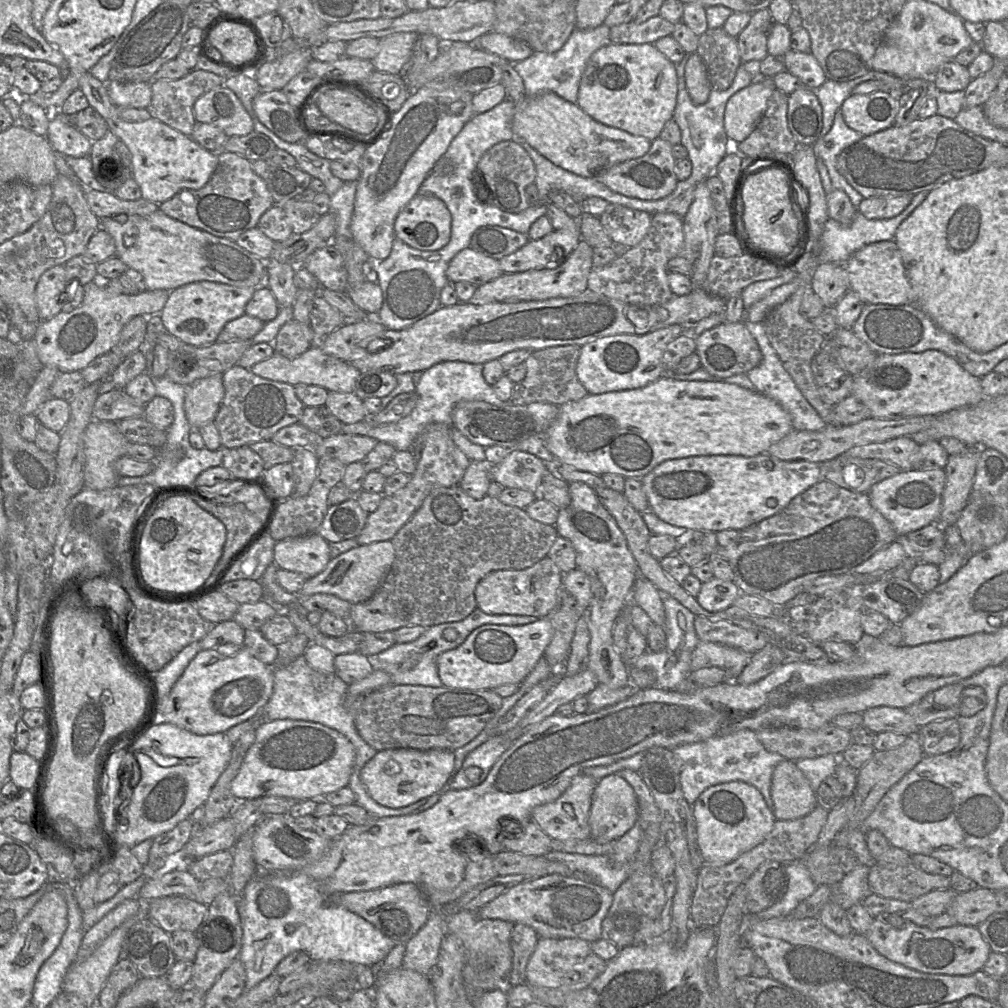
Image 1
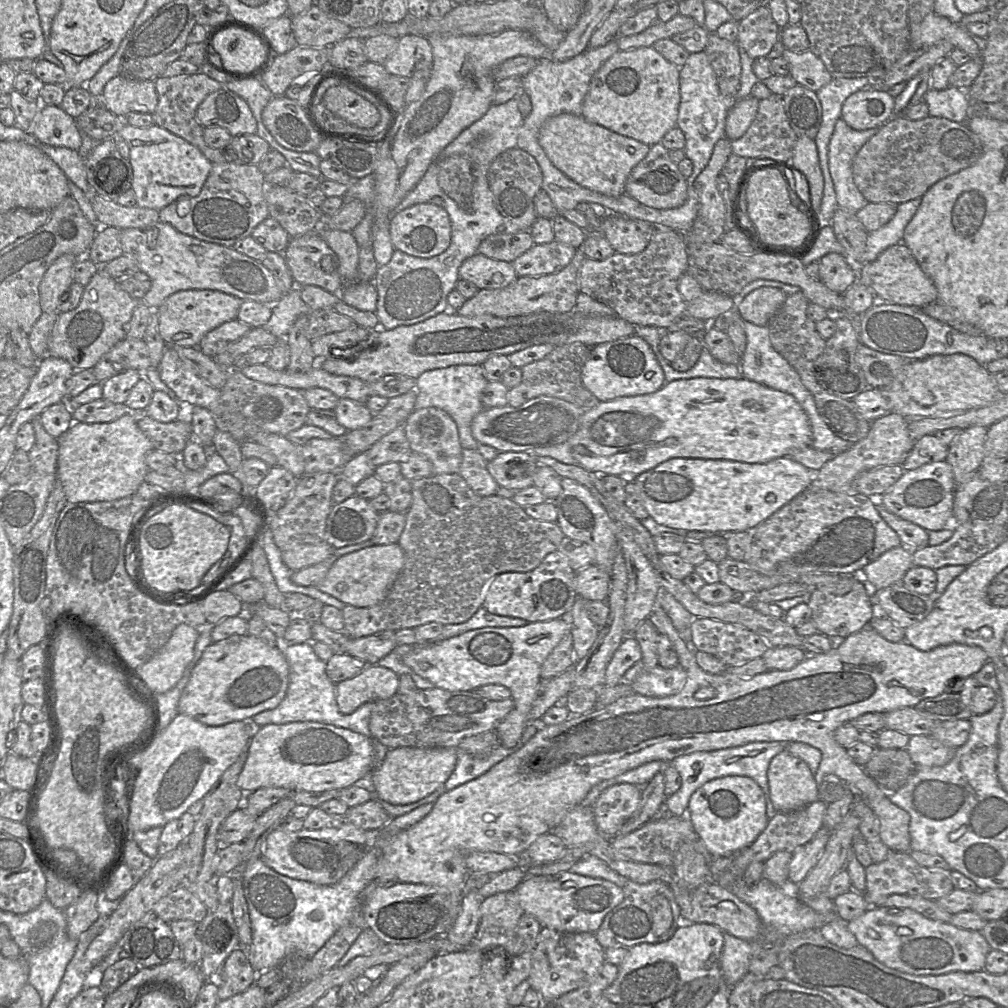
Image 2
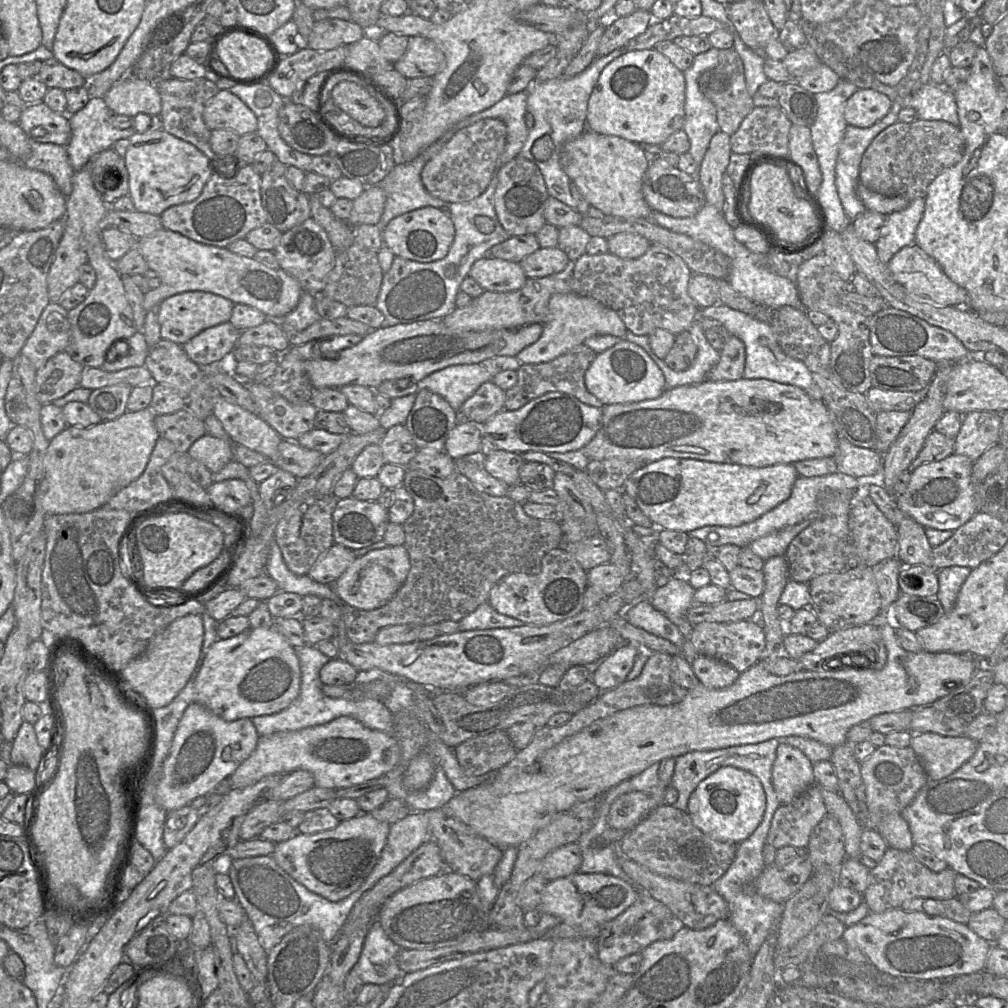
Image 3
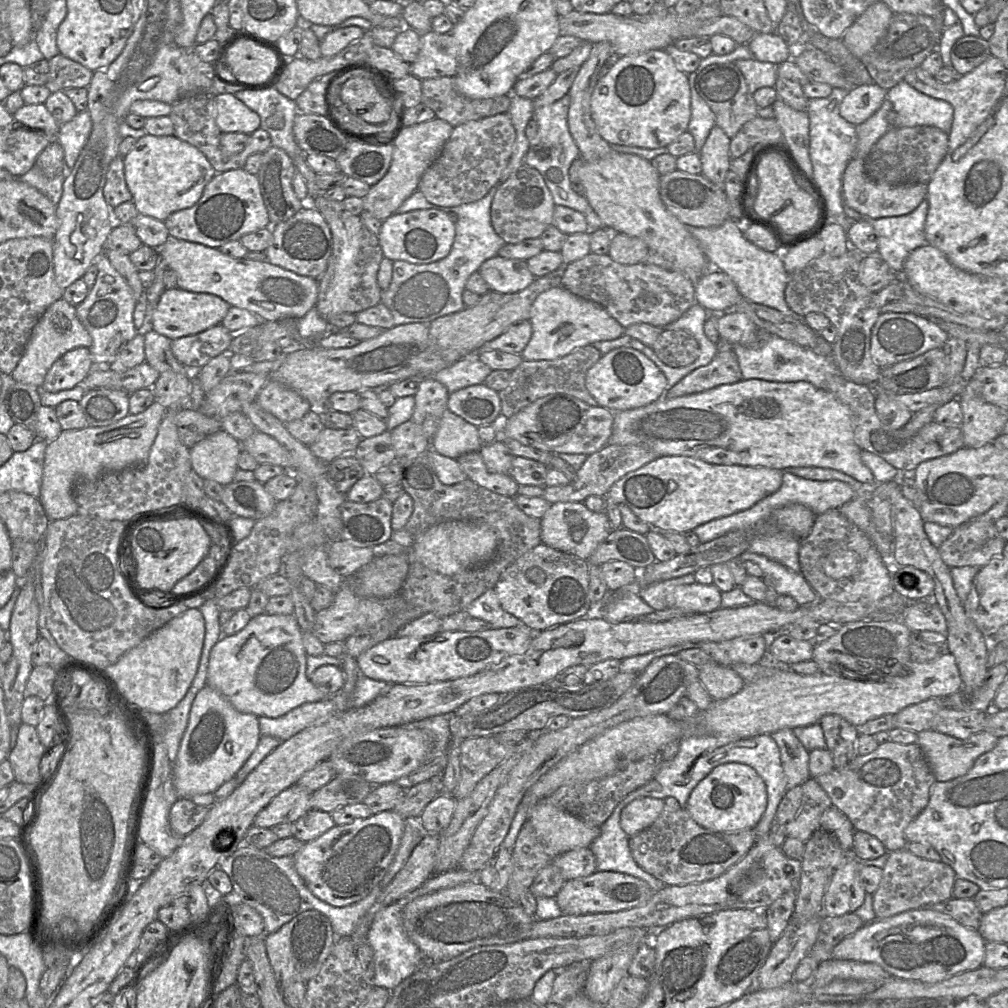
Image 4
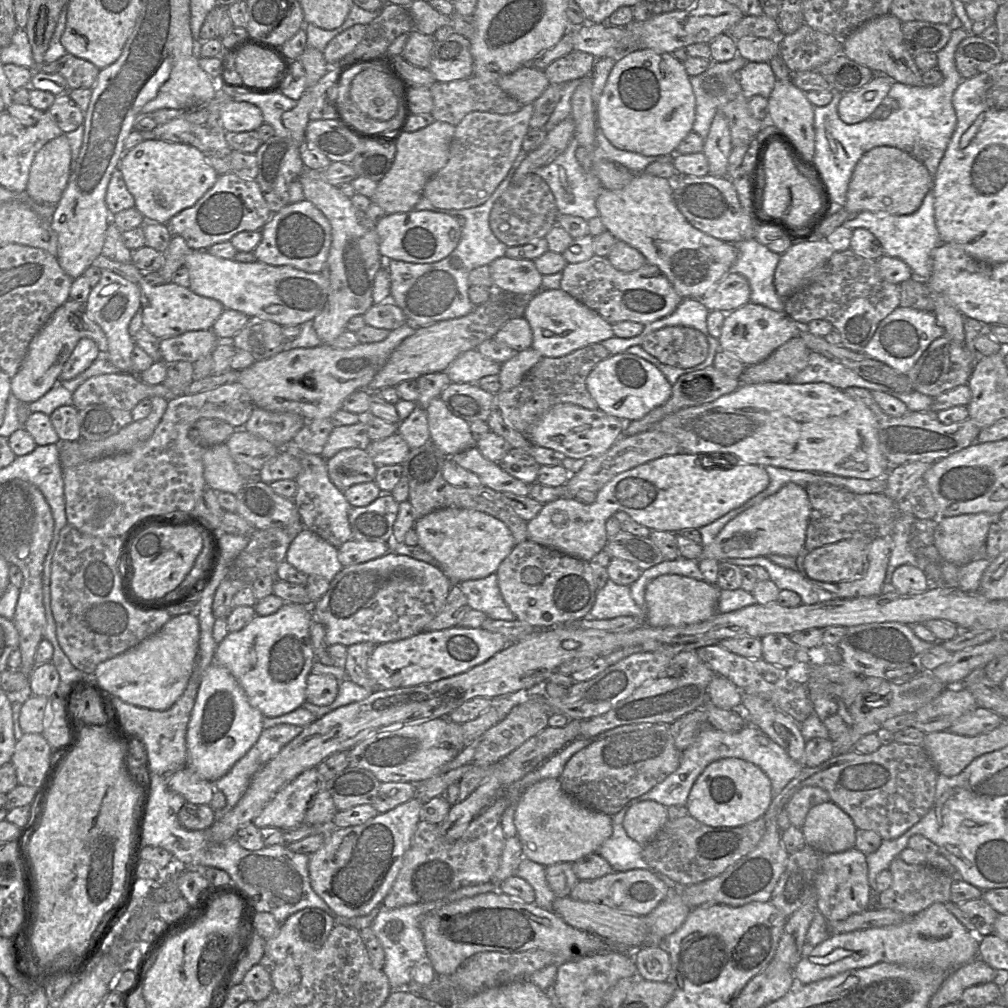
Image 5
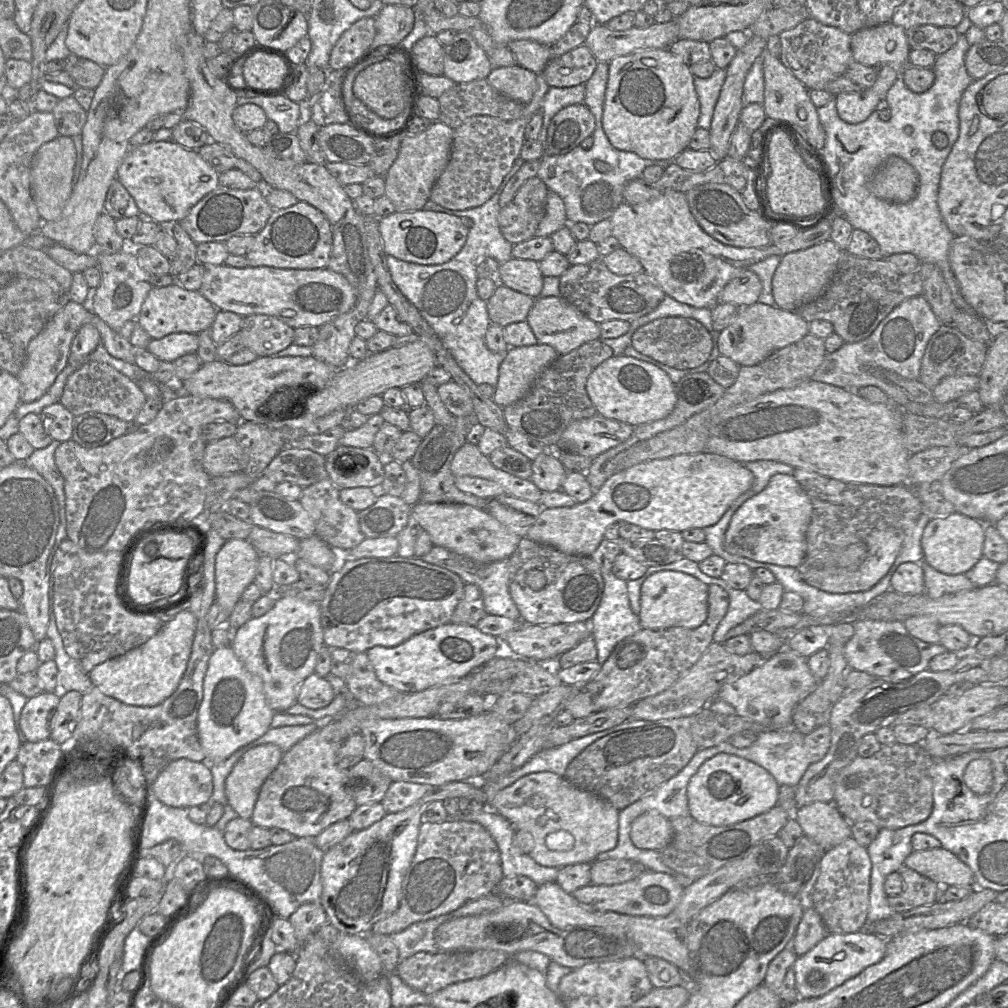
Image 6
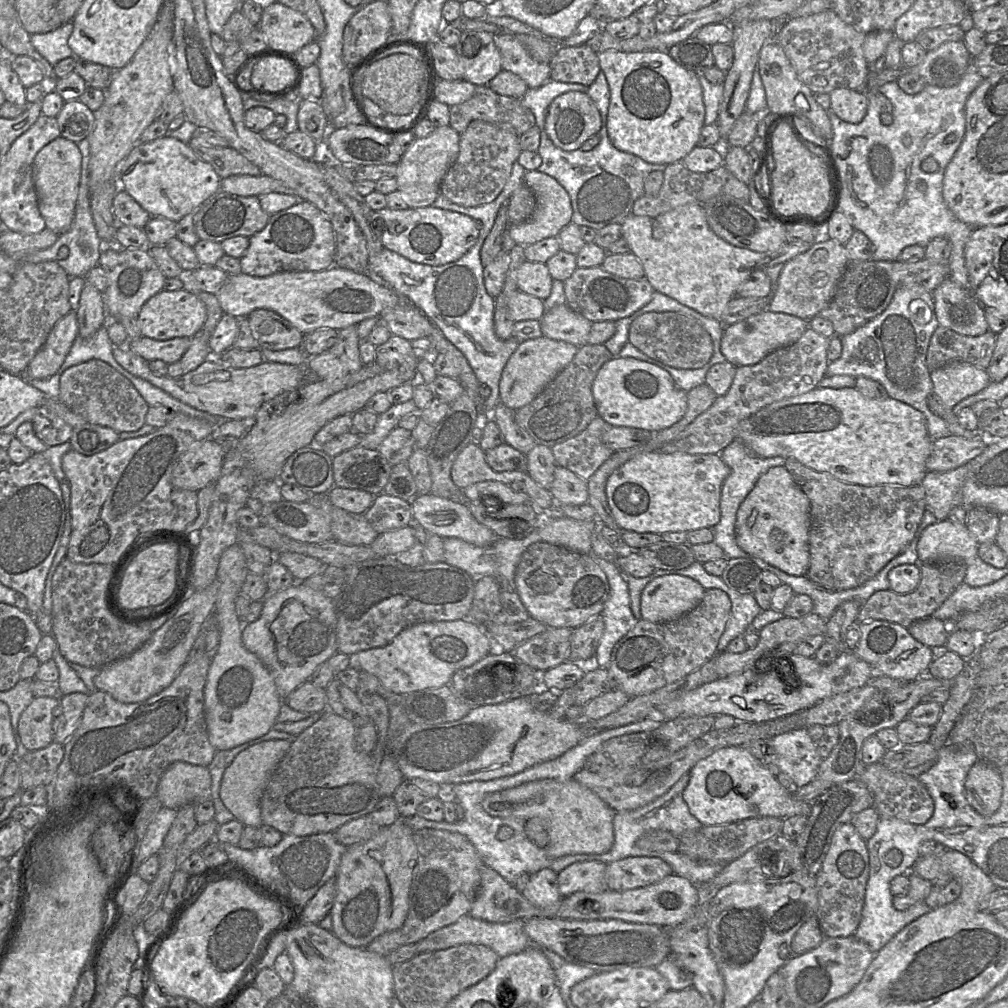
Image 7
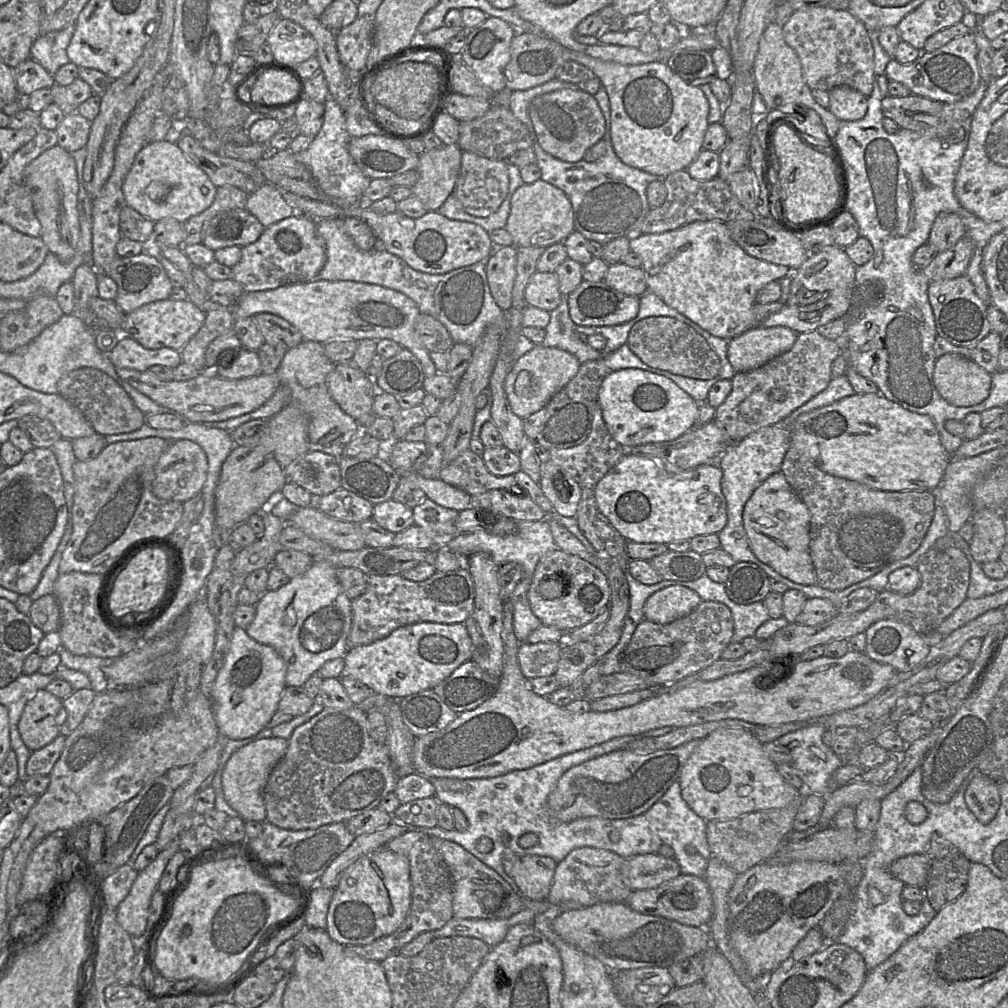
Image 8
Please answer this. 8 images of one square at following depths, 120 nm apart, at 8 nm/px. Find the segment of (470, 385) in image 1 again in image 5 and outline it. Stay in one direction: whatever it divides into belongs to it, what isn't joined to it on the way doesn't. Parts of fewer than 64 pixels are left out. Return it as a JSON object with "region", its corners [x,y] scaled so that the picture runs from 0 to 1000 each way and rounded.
{"region":[[[474,346],[455,352],[441,367],[449,380],[473,381],[482,373],[494,372],[497,361],[479,353]]]}

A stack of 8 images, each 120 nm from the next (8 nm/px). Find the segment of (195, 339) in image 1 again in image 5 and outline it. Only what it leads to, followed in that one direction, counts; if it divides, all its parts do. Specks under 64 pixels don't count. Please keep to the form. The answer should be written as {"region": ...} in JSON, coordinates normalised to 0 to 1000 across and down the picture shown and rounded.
{"region":[[[99,252],[90,263],[101,268],[110,268],[137,284],[142,323],[157,336],[178,333],[188,328],[207,327],[223,307],[216,298],[195,293],[188,286],[179,284],[173,280],[150,284],[143,278],[142,270],[134,265],[131,260],[122,261]]]}

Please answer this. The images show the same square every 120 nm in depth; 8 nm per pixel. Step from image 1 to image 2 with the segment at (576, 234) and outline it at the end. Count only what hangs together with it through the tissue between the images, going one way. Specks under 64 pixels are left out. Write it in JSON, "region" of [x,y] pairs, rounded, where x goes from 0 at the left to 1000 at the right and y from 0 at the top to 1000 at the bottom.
{"region":[[[549,238],[543,242],[530,242],[507,262],[514,275],[549,272],[562,265],[570,250],[569,245]]]}

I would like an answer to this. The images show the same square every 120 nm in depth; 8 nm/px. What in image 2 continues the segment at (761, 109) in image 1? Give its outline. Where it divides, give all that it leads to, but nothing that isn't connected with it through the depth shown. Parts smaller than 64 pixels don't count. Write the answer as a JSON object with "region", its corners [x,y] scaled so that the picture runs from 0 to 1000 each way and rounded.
{"region":[[[744,94],[732,99],[723,108],[719,120],[719,133],[724,140],[736,136],[742,129],[751,113],[753,100]]]}

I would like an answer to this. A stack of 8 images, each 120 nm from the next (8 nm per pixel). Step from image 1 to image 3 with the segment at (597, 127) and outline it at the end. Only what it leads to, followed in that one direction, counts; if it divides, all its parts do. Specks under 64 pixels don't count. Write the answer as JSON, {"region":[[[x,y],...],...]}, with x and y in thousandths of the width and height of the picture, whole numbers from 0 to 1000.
{"region":[[[584,129],[563,140],[556,152],[560,171],[571,183],[584,203],[599,213],[617,216],[642,217],[647,209],[637,191],[638,178],[646,157],[634,143]]]}

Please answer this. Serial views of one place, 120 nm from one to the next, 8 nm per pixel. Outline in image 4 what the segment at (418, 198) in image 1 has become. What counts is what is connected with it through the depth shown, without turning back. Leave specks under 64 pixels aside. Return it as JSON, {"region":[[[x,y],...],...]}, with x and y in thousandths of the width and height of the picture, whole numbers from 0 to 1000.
{"region":[[[417,207],[400,212],[391,211],[379,220],[375,236],[382,256],[409,262],[426,262],[444,254],[451,233],[451,221],[442,211],[432,207]]]}

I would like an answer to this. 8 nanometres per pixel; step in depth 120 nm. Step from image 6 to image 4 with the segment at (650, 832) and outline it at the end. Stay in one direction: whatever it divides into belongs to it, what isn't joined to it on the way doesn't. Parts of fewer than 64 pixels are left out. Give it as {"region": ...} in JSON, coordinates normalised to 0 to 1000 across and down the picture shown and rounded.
{"region":[[[647,791],[633,792],[618,802],[615,819],[624,829],[646,819],[660,802],[659,794]]]}

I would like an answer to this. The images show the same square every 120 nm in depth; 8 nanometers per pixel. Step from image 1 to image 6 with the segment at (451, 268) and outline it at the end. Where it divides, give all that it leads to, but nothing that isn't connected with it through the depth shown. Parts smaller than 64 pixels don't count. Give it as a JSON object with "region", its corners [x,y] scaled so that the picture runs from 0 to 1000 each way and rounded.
{"region":[[[507,256],[496,262],[494,281],[533,297],[539,287],[540,274],[534,260],[525,257]]]}

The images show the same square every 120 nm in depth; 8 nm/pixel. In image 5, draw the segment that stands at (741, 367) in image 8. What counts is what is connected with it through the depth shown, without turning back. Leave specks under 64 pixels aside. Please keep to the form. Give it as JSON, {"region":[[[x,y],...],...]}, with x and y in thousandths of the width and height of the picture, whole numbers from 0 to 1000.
{"region":[[[742,300],[738,304],[720,311],[715,332],[714,346],[725,350],[740,363],[752,361],[761,356],[771,345],[793,333],[796,324],[778,310],[766,308],[758,303]]]}

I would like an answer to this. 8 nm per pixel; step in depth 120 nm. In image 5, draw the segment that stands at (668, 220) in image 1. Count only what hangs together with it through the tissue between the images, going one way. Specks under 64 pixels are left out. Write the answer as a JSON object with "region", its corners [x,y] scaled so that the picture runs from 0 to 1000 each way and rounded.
{"region":[[[591,252],[579,260],[563,261],[558,268],[556,287],[592,310],[606,322],[619,318],[641,322],[667,312],[678,298],[652,264],[641,261],[631,269],[620,271],[611,268],[602,255],[592,254]]]}

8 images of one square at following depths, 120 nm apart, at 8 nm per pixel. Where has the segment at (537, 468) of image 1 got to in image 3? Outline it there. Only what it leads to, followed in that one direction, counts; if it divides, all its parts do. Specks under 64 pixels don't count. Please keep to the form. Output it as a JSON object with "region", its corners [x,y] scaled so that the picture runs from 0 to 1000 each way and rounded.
{"region":[[[493,445],[481,454],[483,468],[505,483],[516,480],[515,465],[521,459],[517,450]]]}

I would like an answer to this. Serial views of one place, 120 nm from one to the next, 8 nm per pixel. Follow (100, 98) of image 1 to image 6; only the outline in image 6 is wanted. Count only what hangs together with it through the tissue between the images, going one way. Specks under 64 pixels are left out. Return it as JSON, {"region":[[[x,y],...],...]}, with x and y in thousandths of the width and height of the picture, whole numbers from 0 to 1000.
{"region":[[[150,140],[130,146],[119,166],[116,177],[132,195],[140,211],[149,214],[155,221],[182,217],[188,207],[217,184],[218,173],[196,152],[173,140]]]}

